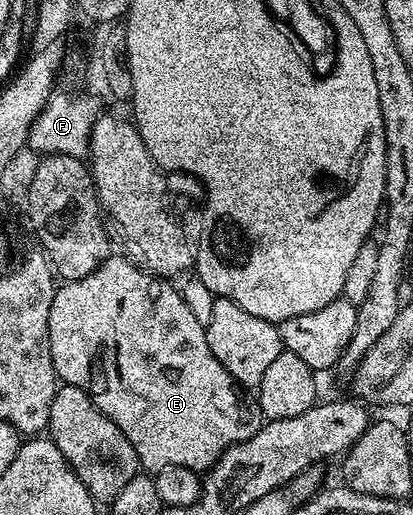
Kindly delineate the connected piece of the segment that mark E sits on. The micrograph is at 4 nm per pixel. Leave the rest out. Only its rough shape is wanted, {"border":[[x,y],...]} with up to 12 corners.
{"border":[[111,255],[48,311],[150,475],[260,427],[170,285]]}

